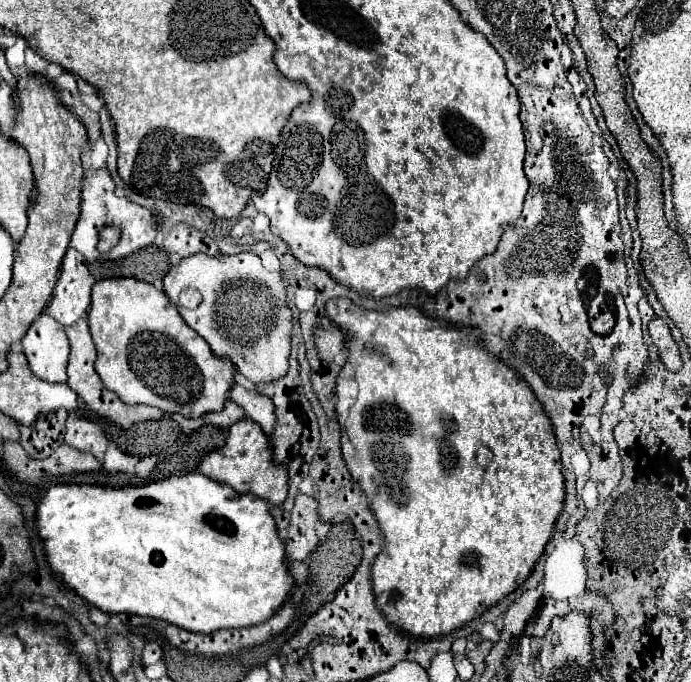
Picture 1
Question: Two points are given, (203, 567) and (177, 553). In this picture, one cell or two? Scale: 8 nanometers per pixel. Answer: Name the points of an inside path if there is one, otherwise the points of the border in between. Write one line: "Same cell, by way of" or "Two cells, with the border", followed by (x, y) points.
Same cell, by way of (188, 560)

